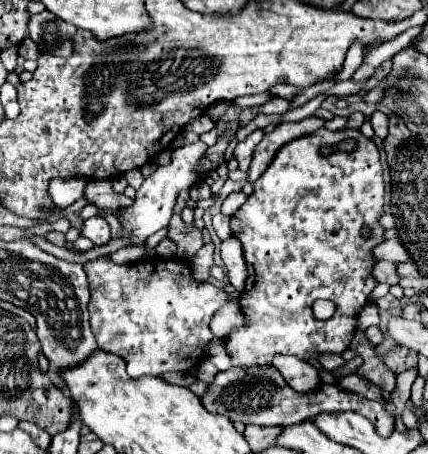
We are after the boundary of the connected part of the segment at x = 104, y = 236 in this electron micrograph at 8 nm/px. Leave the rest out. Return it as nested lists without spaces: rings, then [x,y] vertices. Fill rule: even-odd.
[[[101,216],[89,218],[83,224],[83,236],[87,236],[95,246],[103,246],[111,240],[111,226]]]

